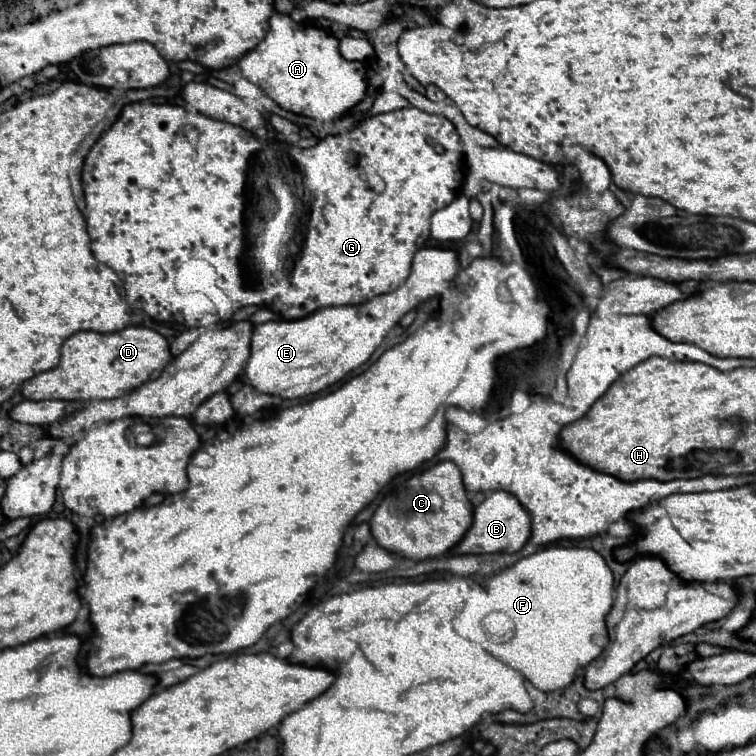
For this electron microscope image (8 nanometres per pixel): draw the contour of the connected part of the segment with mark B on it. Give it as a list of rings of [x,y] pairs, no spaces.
[[[496,490],[473,509],[472,526],[464,538],[450,550],[452,554],[484,554],[484,552],[518,552],[530,536],[530,516],[526,508],[508,492]]]

